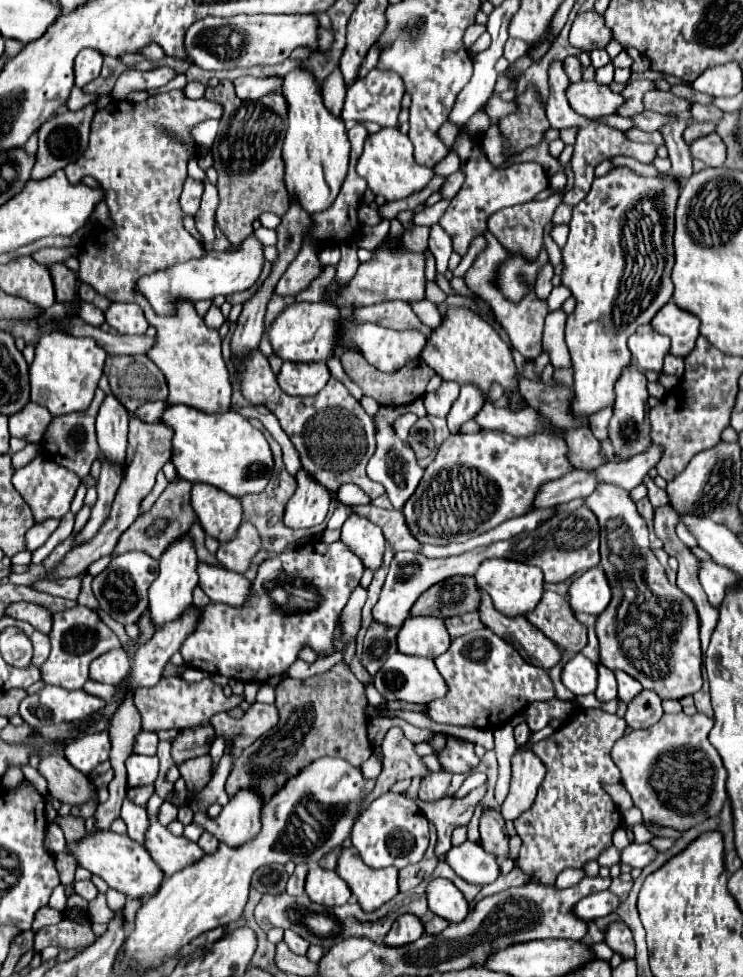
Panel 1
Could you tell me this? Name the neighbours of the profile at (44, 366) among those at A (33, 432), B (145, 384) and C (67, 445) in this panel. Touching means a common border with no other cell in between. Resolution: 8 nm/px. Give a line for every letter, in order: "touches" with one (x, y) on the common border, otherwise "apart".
A: touches (43, 406)
B: touches (103, 364)
C: touches (81, 409)

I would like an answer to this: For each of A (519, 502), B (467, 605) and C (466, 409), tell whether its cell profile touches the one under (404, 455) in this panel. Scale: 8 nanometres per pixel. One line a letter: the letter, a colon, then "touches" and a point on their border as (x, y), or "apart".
A: touches (414, 490)
B: apart
C: apart

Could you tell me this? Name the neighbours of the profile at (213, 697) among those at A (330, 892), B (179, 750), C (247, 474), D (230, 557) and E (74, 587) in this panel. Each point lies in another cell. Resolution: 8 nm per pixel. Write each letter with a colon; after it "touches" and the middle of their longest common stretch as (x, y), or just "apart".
A: apart
B: touches (192, 726)
C: apart
D: apart
E: apart

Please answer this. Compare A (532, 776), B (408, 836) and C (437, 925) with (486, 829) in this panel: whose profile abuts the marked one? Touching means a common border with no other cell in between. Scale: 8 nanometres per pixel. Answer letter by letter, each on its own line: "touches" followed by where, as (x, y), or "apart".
A: touches (502, 815)
B: apart
C: apart

